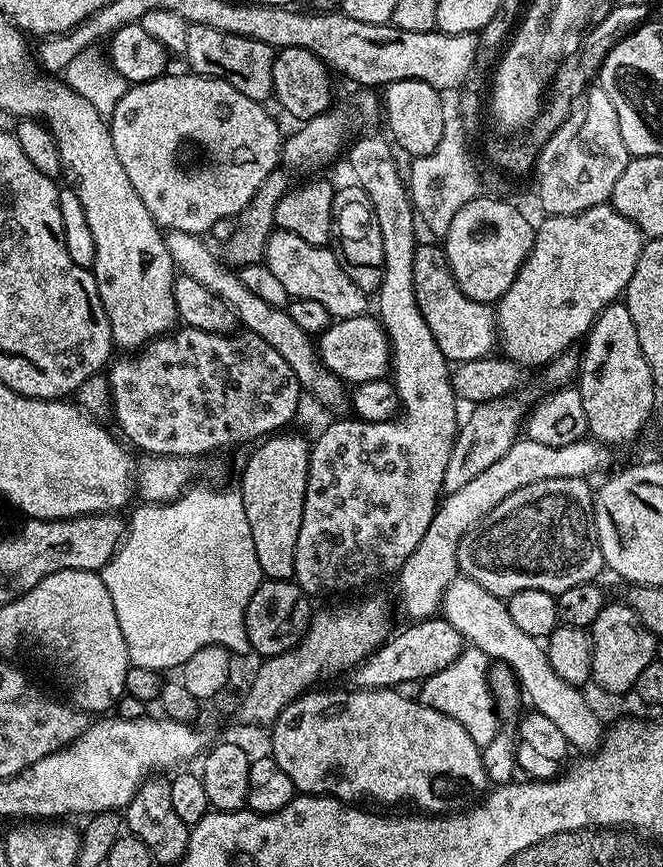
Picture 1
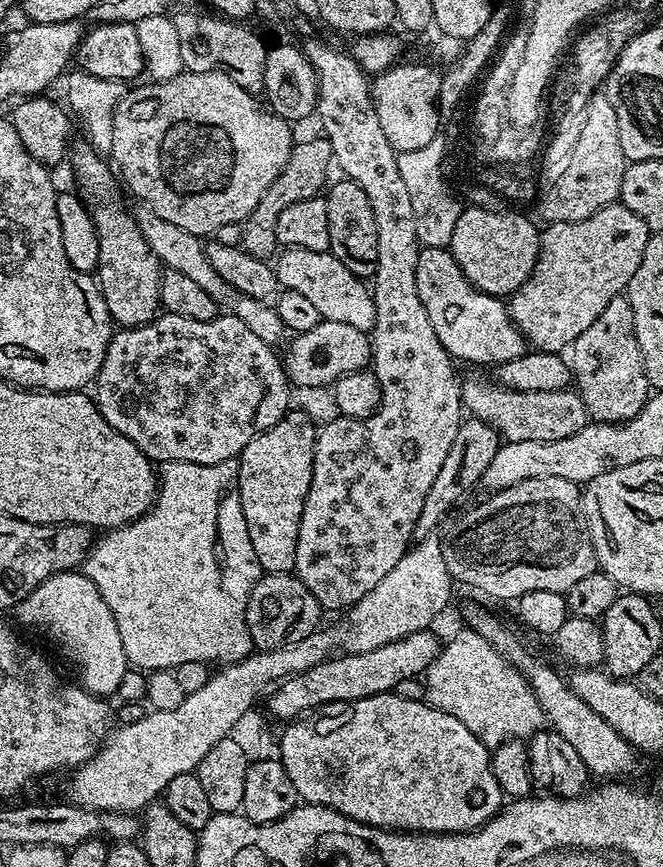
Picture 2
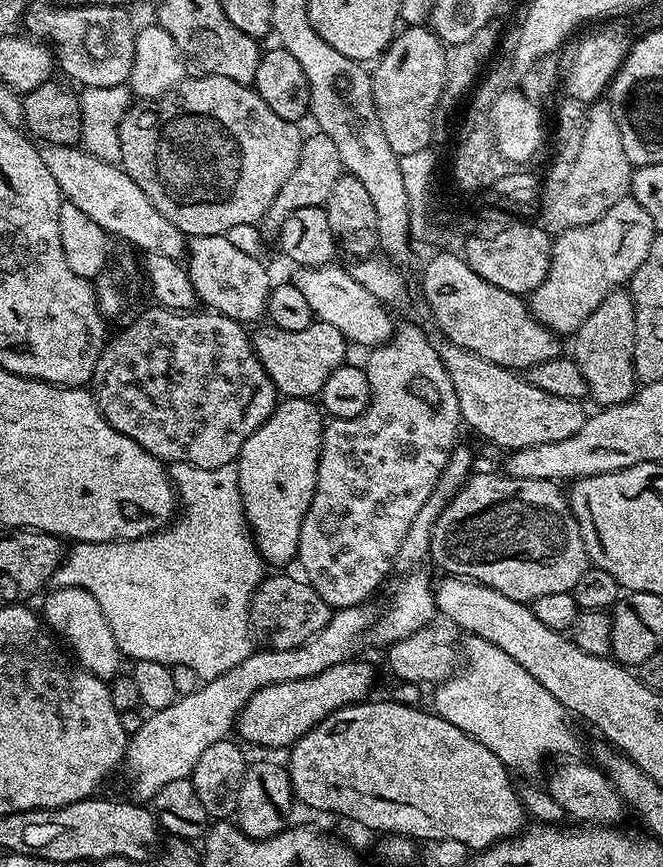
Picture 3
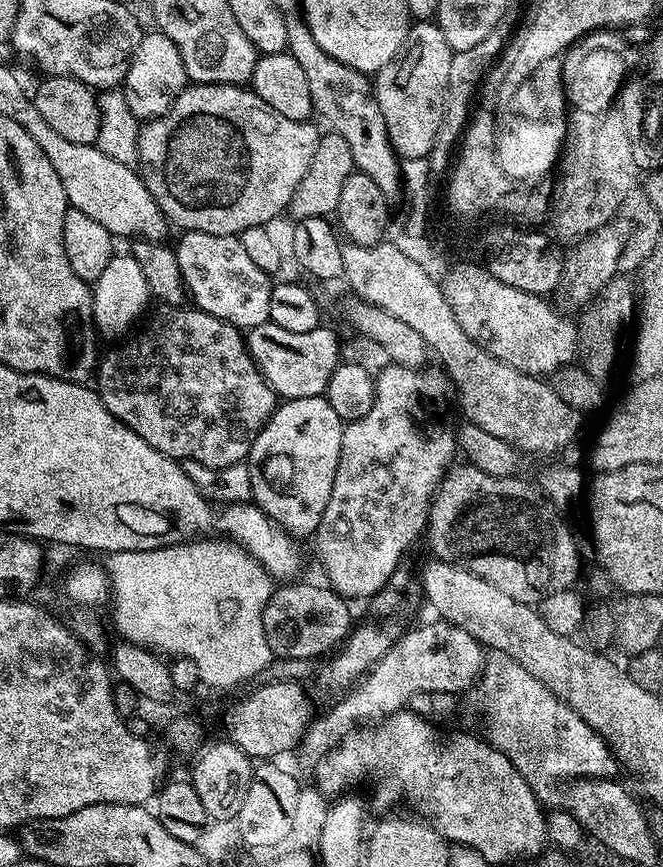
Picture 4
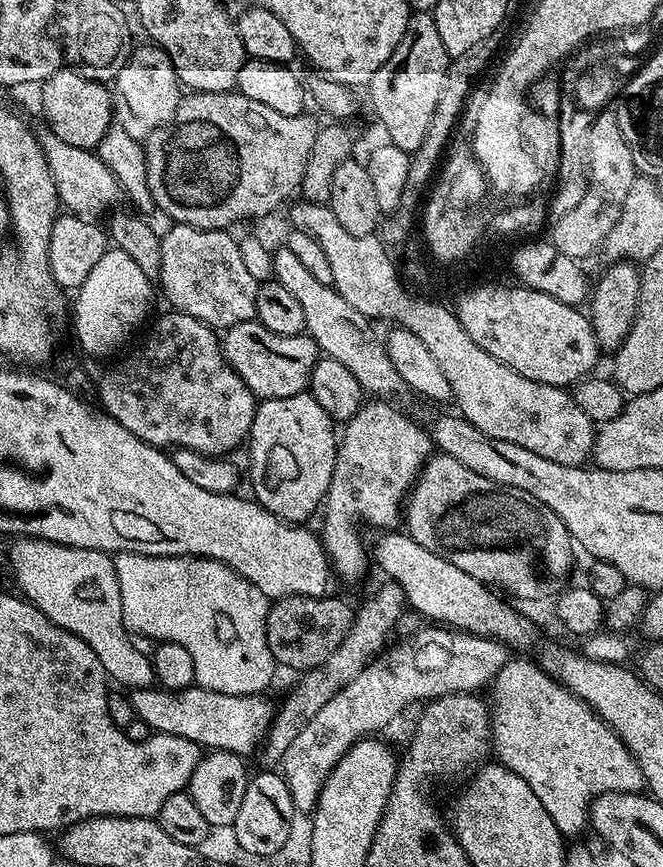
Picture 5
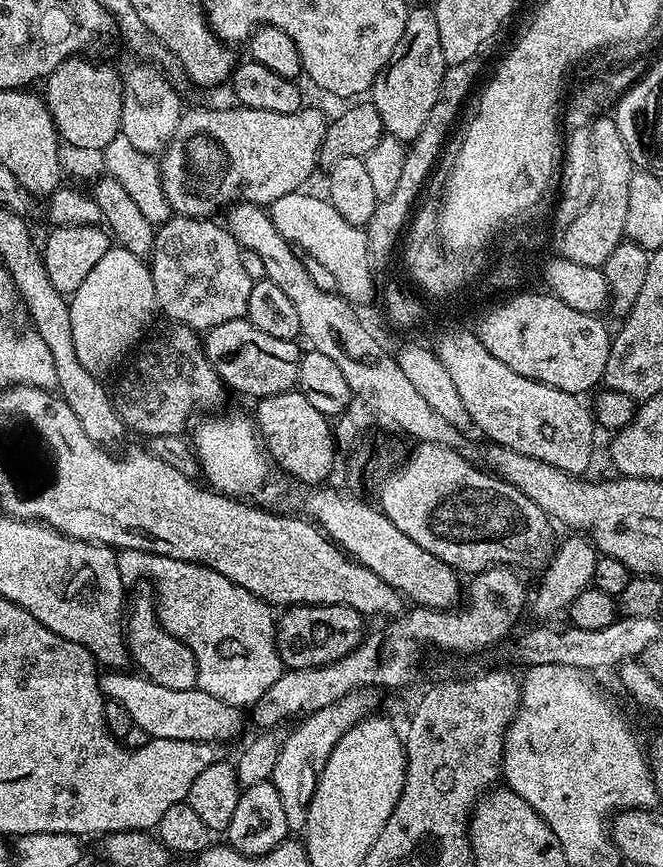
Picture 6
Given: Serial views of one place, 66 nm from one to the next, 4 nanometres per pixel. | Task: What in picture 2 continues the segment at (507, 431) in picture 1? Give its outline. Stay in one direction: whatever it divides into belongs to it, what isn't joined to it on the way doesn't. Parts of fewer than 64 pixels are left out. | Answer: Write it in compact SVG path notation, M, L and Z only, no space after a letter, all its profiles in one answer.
M468 418L461 423L458 434L454 434L454 443L450 445L450 454L446 454L446 462L442 462L442 470L434 478L430 490L426 493L426 502L422 502L422 514L414 526L413 541L424 540L437 531L436 527L447 516L452 504L456 504L468 491L479 485L486 474L486 466L498 454L502 437L489 424L475 418Z

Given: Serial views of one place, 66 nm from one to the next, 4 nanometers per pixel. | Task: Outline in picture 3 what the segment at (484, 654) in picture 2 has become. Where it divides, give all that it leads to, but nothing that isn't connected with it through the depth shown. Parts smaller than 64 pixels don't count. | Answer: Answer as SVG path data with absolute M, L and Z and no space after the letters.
M469 635L467 639L464 648L462 644L462 667L453 672L447 680L441 680L439 684L435 685L436 697L433 698L431 707L436 715L441 716L446 722L458 726L458 730L470 734L478 742L482 742L482 746L486 746L486 750L490 750L510 770L516 771L517 768L520 772L536 772L540 768L540 763L544 760L544 755L552 756L555 752L574 751L576 748L576 732L568 725L569 713L560 705L558 698L554 698L554 694L550 694L550 690L546 690L546 686L542 686L542 682L538 682L538 678L534 678L534 674L530 674L530 670L526 670L526 666L518 666L518 662L514 662L514 658L510 658L510 654L506 654L506 650L498 650L498 646L494 646L494 642L486 642L486 638L473 635Z

